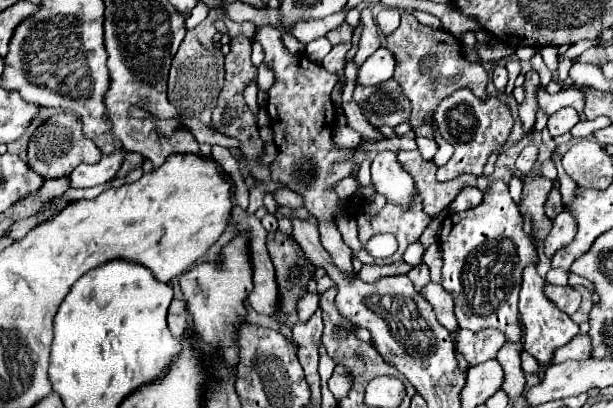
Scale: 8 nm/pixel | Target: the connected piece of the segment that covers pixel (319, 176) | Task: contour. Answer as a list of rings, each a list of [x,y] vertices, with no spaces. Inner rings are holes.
[[[271,24],[257,26],[255,40],[265,50],[263,64],[269,66],[275,74],[275,84],[269,88],[267,112],[271,118],[271,128],[275,132],[275,144],[279,148],[279,156],[275,158],[275,166],[271,168],[271,176],[273,180],[287,184],[287,188],[303,194],[305,208],[315,218],[319,218],[323,248],[331,254],[337,268],[347,272],[345,276],[353,280],[357,276],[351,264],[353,252],[343,242],[337,224],[333,222],[335,208],[339,204],[333,186],[341,178],[349,176],[355,164],[351,158],[351,150],[337,150],[331,140],[331,132],[335,126],[335,108],[331,102],[331,90],[337,84],[339,76],[327,72],[321,64],[311,62],[305,54],[301,54],[301,58],[297,54],[291,54],[281,40],[281,32],[275,30],[275,26]]]

